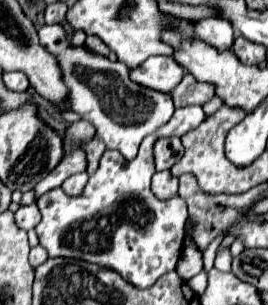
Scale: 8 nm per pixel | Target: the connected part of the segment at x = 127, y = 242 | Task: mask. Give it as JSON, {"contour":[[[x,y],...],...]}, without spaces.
{"contour":[[[202,106],[176,108],[170,122],[142,142],[134,160],[124,160],[118,150],[106,150],[96,174],[90,176],[80,196],[68,196],[60,188],[54,188],[38,198],[36,204],[42,220],[36,226],[36,234],[40,238],[40,246],[44,246],[52,258],[78,258],[116,270],[126,278],[126,282],[138,288],[148,288],[162,274],[174,270],[182,254],[188,210],[182,198],[158,200],[152,194],[150,180],[156,172],[152,152],[158,138],[184,136],[200,126],[204,118],[206,114]]]}

